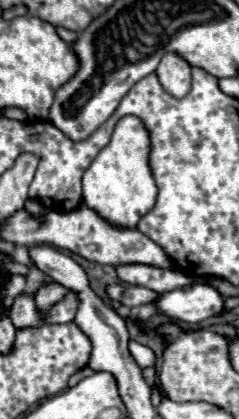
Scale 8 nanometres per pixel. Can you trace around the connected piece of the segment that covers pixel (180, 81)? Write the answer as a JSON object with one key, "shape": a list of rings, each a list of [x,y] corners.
{"shape":[[[168,53],[162,57],[162,61],[156,69],[156,75],[158,75],[162,87],[172,97],[184,97],[190,91],[190,81],[192,81],[190,69],[192,67],[184,59],[180,59],[180,55]]]}

